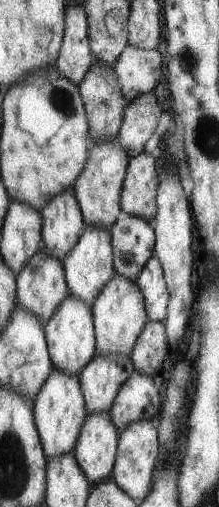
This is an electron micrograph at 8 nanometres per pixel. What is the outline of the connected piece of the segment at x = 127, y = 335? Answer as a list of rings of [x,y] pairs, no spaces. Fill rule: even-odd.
[[[113,273],[110,280],[104,284],[104,288],[98,292],[98,296],[94,298],[94,304],[90,306],[90,310],[96,352],[129,356],[144,324],[149,320],[138,286],[132,280],[126,280],[126,278]]]

